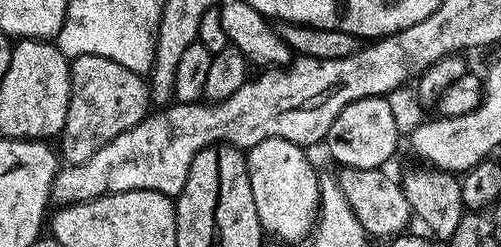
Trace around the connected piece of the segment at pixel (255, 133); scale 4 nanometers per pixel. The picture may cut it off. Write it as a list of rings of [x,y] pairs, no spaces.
[[[270,70],[263,71],[258,80],[251,79],[232,98],[218,105],[204,102],[196,104],[173,103],[166,114],[147,115],[132,130],[120,134],[83,164],[70,164],[63,167],[54,177],[53,199],[58,202],[78,203],[81,200],[95,200],[97,196],[109,196],[111,192],[127,192],[128,190],[156,190],[160,194],[177,198],[188,182],[188,174],[192,170],[192,162],[205,148],[215,142],[229,142],[239,150],[249,150],[265,140],[270,132]]]

